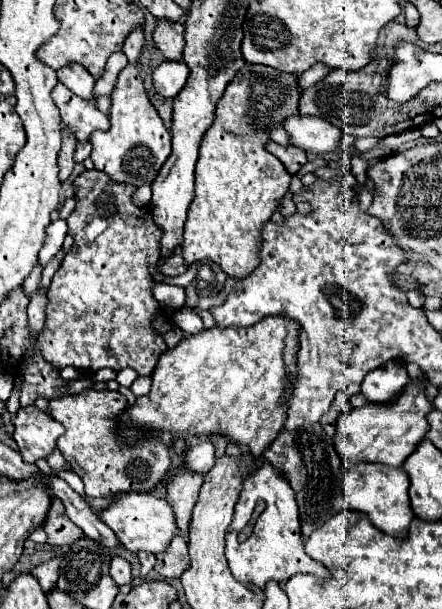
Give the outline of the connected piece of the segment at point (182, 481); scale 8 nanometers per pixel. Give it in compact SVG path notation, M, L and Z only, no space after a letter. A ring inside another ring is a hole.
M182 472L182 474L174 476L174 480L170 480L170 490L166 492L166 500L170 500L170 504L176 510L176 520L178 520L180 532L188 532L192 508L198 500L200 488L202 488L202 476L198 476L198 474Z

